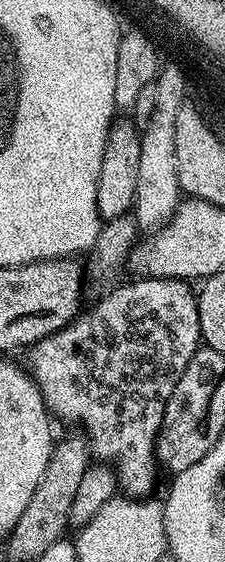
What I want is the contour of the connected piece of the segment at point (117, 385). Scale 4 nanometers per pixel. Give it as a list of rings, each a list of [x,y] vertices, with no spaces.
[[[144,277],[142,279],[131,279],[128,285],[119,285],[112,293],[107,294],[96,303],[92,309],[84,308],[76,316],[75,320],[68,323],[64,329],[58,329],[53,335],[41,339],[36,345],[30,346],[26,354],[26,364],[29,372],[35,378],[35,386],[41,391],[43,401],[47,405],[48,414],[52,418],[60,417],[71,425],[80,425],[82,432],[87,438],[89,453],[96,462],[106,463],[115,471],[117,485],[128,498],[150,498],[155,492],[155,440],[159,434],[159,428],[165,415],[165,403],[169,403],[169,395],[173,395],[173,387],[181,379],[185,367],[189,367],[189,359],[201,348],[201,323],[199,322],[199,299],[196,290],[190,289],[186,280],[178,277]]]

